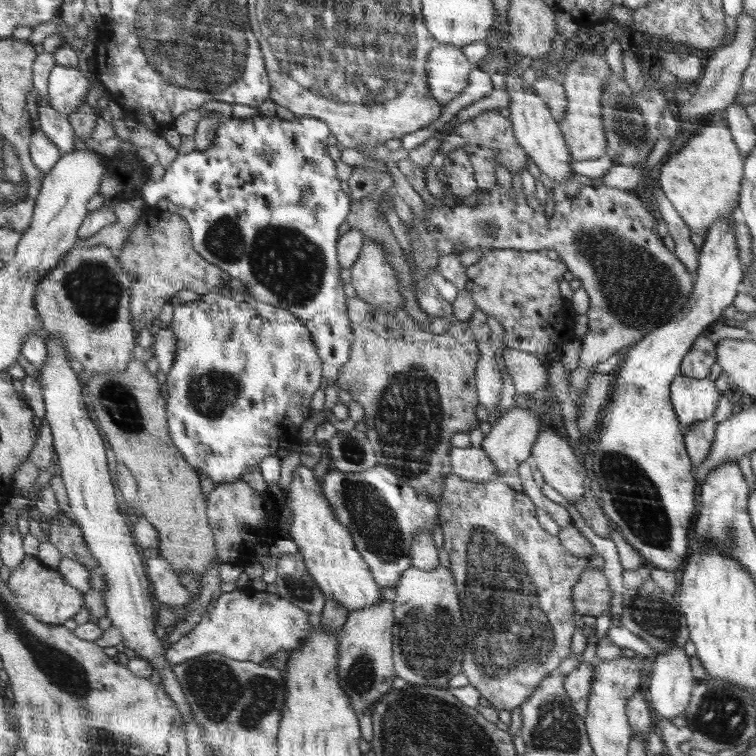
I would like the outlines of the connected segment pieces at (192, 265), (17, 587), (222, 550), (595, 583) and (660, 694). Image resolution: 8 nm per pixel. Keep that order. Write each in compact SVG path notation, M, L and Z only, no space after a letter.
M156 207L142 209L136 224L130 228L126 244L119 256L123 269L131 277L131 315L135 331L149 328L158 318L164 304L171 302L179 290L192 290L204 295L212 289L228 285L231 275L223 268L210 263L192 246L191 228L178 214L160 211Z
M27 555L26 560L11 572L8 582L18 597L19 606L49 625L66 624L68 620L74 619L84 606L82 592L72 586L62 572L48 567L36 556Z
M241 479L232 483L216 484L208 494L208 518L214 531L219 562L239 564L244 568L258 562L254 550L258 546L269 547L272 542L282 538L278 527L278 516L282 510L283 506L274 501L272 494L267 491L260 494Z
M589 566L580 577L574 590L575 610L578 615L591 615L595 618L611 609L612 589L602 568Z
M672 648L670 652L654 657L652 678L650 678L645 691L648 704L657 718L682 719L685 710L688 708L692 689L696 685L692 676L689 657L686 656L684 648Z

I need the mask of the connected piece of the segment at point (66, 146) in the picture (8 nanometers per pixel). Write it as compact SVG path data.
M39 93L38 106L40 124L43 132L62 150L62 154L76 152L76 130L71 122L71 117L66 116L51 105L51 102L44 100Z

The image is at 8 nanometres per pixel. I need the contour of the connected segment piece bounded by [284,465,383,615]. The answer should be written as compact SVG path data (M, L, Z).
M300 465L293 476L294 479L289 485L290 488L284 491L286 504L293 512L293 520L290 522L290 539L297 544L298 552L303 556L308 572L312 575L316 586L320 588L325 598L336 600L335 602L343 607L348 615L365 607L378 605L383 600L382 587L375 581L371 568L363 555L356 550L351 532L339 521L331 503L327 500L327 496L323 490L318 488L314 474L308 468Z

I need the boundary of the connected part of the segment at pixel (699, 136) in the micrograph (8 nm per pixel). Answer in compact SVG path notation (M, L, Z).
M722 114L713 116L708 126L701 126L682 150L672 152L676 156L667 156L657 169L656 178L664 194L690 227L691 234L698 236L705 237L716 222L732 218L736 206L739 206L744 162L741 150L732 142L726 121Z

